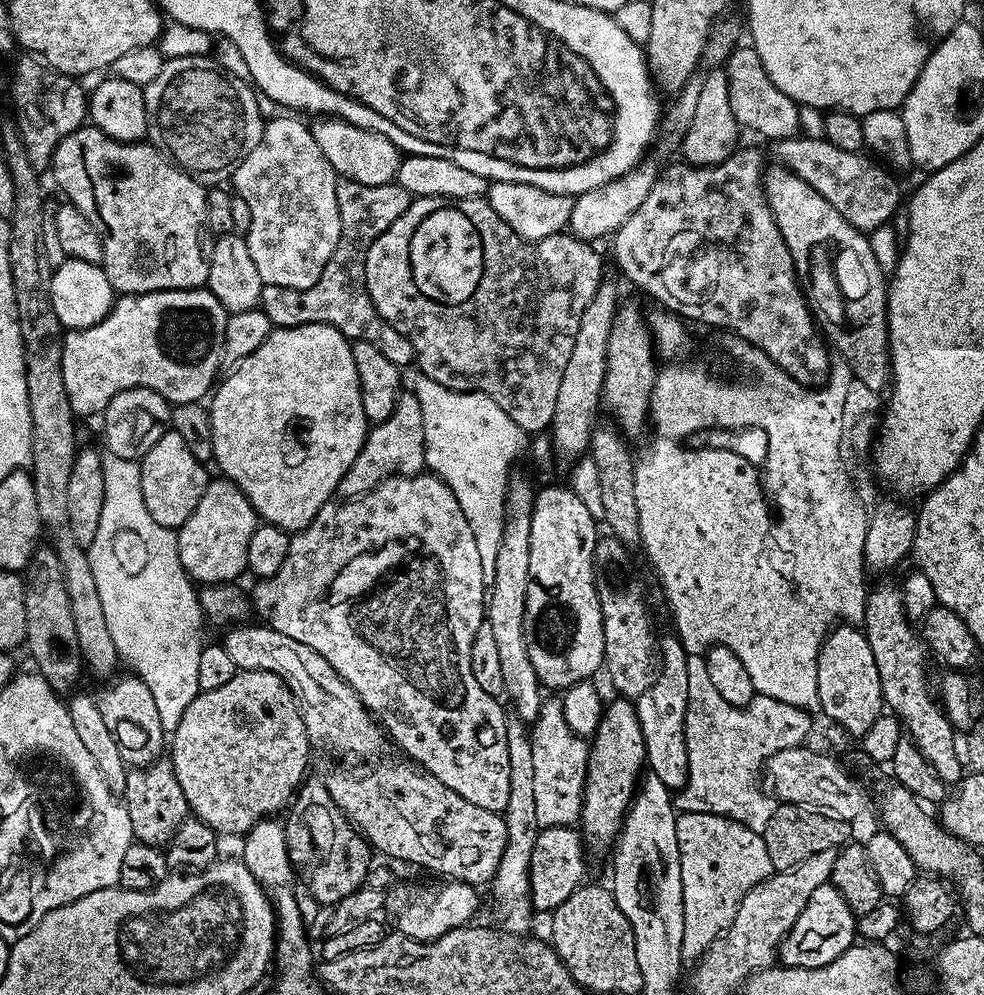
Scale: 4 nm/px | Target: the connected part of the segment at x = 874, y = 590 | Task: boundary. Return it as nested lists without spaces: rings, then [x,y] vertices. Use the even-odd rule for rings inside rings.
[[[892,584],[871,585],[864,607],[864,637],[873,650],[878,678],[882,685],[885,707],[900,720],[905,733],[917,746],[920,754],[931,764],[946,786],[957,785],[964,776],[954,747],[955,725],[945,715],[941,703],[934,700],[924,666],[928,652],[926,645],[904,613],[904,596]]]

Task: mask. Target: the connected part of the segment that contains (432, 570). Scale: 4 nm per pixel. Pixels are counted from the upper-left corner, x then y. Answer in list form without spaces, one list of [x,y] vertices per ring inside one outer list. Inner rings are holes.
[[[431,474],[418,476],[391,476],[383,480],[377,488],[370,490],[365,496],[345,499],[344,504],[329,502],[318,510],[316,517],[292,536],[290,554],[286,554],[286,562],[282,562],[282,570],[273,576],[265,576],[259,581],[256,589],[251,589],[250,599],[254,612],[267,627],[286,634],[286,638],[294,638],[294,642],[302,642],[302,646],[310,646],[310,650],[318,650],[330,666],[348,683],[362,698],[368,711],[376,718],[377,724],[384,729],[387,739],[401,748],[409,761],[415,762],[438,782],[450,786],[454,794],[462,794],[466,802],[474,802],[474,806],[482,806],[482,810],[503,813],[506,798],[510,798],[510,754],[506,746],[506,734],[502,727],[506,712],[500,709],[501,701],[495,696],[486,694],[482,686],[474,679],[470,670],[470,646],[474,646],[474,634],[478,634],[478,626],[486,620],[486,573],[482,570],[482,558],[478,554],[478,542],[474,542],[474,530],[470,530],[470,522],[466,522],[466,514],[462,514],[462,506],[458,506],[458,498],[438,477]]]

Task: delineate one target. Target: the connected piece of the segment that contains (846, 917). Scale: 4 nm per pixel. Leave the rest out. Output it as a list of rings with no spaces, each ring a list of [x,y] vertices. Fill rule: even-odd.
[[[831,882],[818,886],[818,890],[810,894],[810,902],[802,906],[802,914],[798,914],[794,926],[790,926],[788,937],[781,942],[779,963],[785,968],[813,968],[826,966],[826,962],[834,962],[834,958],[838,958],[857,943],[857,919]]]

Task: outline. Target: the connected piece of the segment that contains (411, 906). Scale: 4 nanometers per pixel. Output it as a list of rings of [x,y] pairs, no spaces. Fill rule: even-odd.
[[[459,880],[436,882],[440,884],[396,884],[386,896],[386,912],[396,919],[395,931],[401,936],[409,936],[415,940],[436,940],[455,928],[463,928],[476,912],[477,889],[470,884],[461,884]]]

